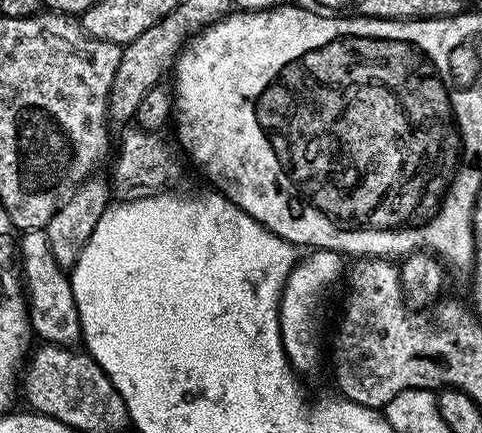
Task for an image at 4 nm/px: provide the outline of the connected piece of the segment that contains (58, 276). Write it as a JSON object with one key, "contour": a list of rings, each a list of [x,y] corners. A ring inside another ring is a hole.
{"contour":[[[44,230],[23,232],[18,239],[18,255],[22,260],[28,316],[33,332],[47,343],[60,346],[77,344],[82,337],[81,323],[77,303],[74,301],[71,278],[58,265],[58,261],[54,261],[54,253],[50,253],[50,243]]]}

